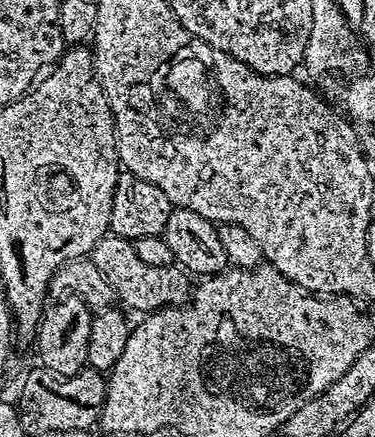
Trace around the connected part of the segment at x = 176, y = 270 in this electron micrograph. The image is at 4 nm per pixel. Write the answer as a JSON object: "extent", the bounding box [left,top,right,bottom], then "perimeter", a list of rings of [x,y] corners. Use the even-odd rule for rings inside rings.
{"extent":[89,235,193,314],"perimeter":[[[108,235],[101,238],[91,248],[89,259],[97,267],[97,271],[105,275],[116,298],[120,302],[123,300],[131,309],[140,309],[140,314],[162,311],[170,306],[186,306],[193,296],[192,278],[182,265],[172,263],[153,267],[149,263],[141,263],[141,259],[137,259],[135,254],[134,244],[126,237]]]}

